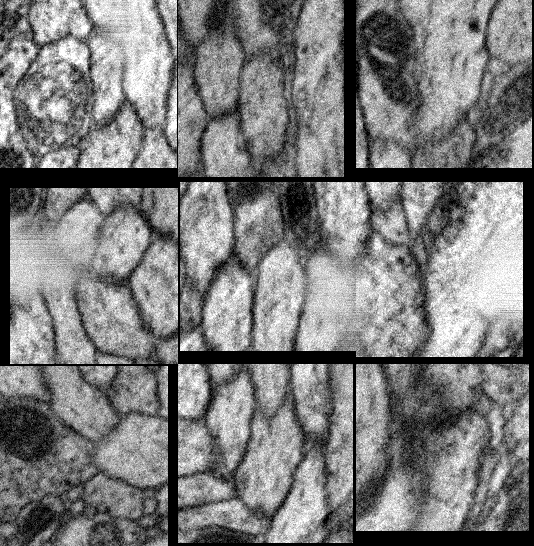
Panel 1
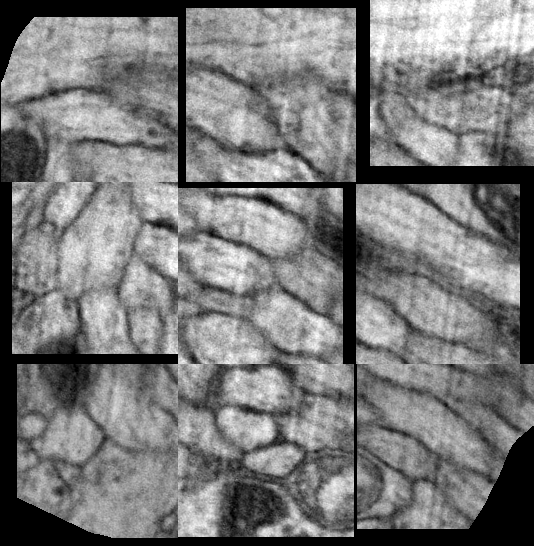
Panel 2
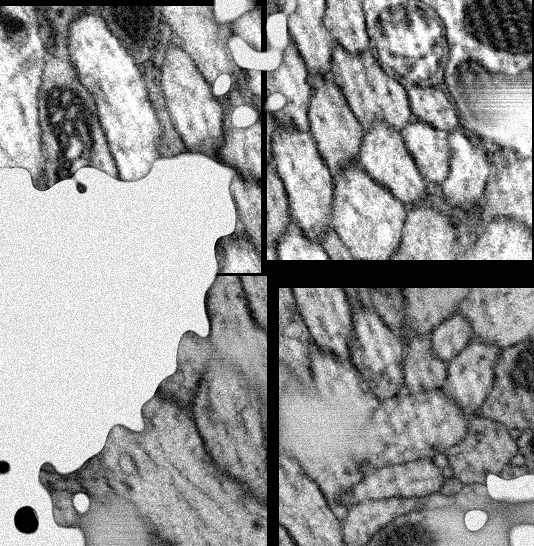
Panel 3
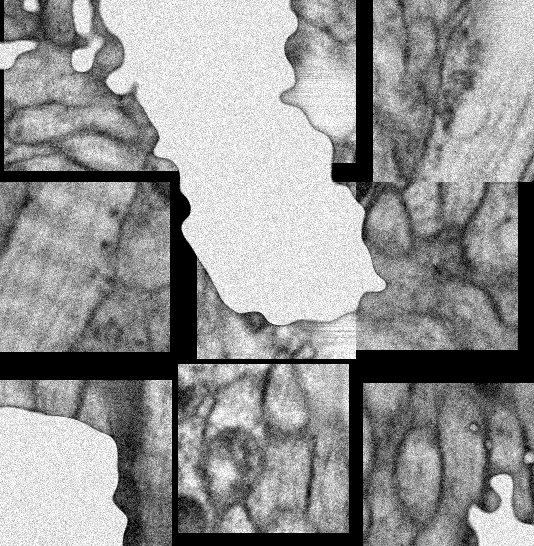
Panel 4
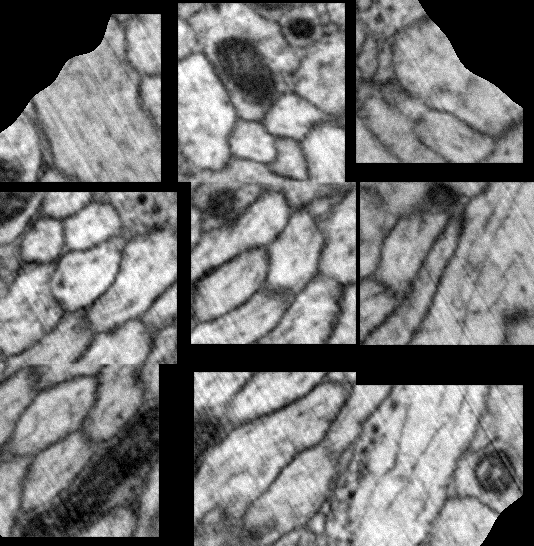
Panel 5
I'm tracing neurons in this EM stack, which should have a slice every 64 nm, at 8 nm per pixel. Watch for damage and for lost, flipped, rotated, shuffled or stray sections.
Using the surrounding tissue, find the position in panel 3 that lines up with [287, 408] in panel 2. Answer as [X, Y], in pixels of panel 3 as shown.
[388, 134]

